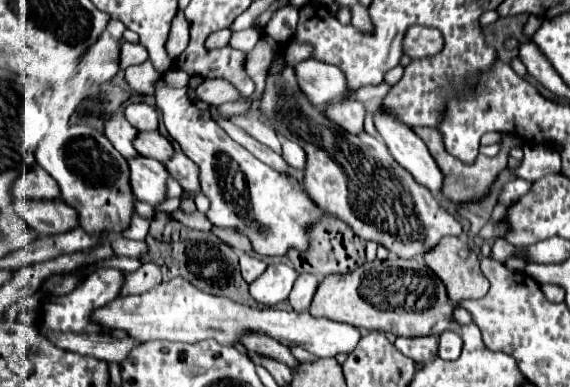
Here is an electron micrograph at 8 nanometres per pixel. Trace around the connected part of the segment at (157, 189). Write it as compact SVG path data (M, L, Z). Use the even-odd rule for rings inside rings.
M137 156L127 162L131 172L131 190L135 198L151 206L161 204L165 200L165 180L169 178L165 166L145 156Z

